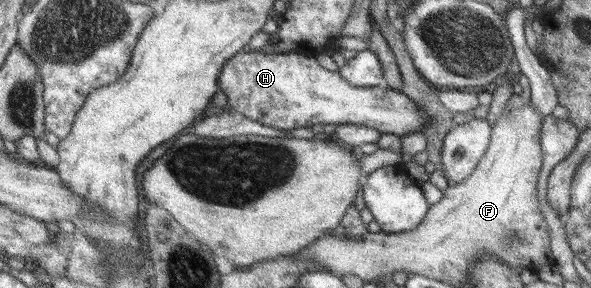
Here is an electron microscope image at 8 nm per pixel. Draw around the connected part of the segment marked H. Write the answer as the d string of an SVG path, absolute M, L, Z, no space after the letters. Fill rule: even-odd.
M247 49L239 51L223 64L218 81L219 91L227 97L229 108L279 130L289 131L301 126L309 129L313 124L358 124L381 134L403 136L413 131L422 132L423 125L428 121L428 114L422 107L403 92L380 87L353 87L337 71L321 67L316 56L303 55L301 52L267 54Z

